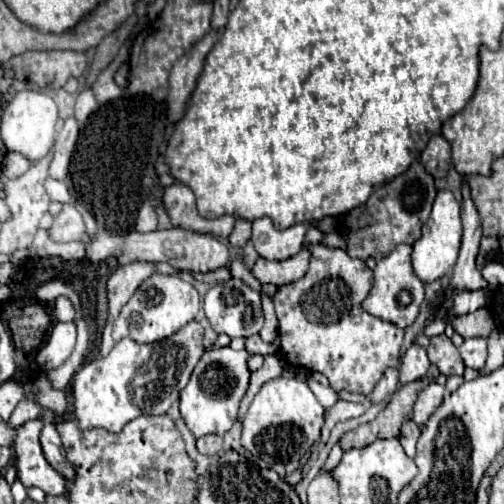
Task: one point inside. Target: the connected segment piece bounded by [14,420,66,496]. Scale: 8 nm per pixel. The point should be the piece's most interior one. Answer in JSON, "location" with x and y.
{"location":[32,469]}

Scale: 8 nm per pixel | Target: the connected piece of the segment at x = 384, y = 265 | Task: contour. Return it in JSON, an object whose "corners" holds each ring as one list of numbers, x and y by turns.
{"corners":[[400,244,388,256,384,256,374,268,374,286,368,294,368,298,362,302,362,308,368,314,394,322,400,328,406,328,416,320,420,304,424,300,424,284,412,270,410,254,412,254,412,246]]}

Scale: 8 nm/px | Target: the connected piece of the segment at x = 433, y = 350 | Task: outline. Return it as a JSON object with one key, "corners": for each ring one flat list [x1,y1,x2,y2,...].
{"corners":[[438,334,438,336,430,338,428,358,446,376,452,376,452,374,462,376,464,374,464,362,460,358,460,352,446,334]]}

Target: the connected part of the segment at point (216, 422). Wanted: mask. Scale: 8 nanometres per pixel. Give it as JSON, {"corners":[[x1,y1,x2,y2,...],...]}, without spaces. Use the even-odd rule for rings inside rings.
{"corners":[[230,346,206,348,200,362,196,364,188,386,180,392,180,414,188,430,200,438,206,434,224,436,236,422,238,406,248,390,250,370,248,370,248,350,232,350]]}

